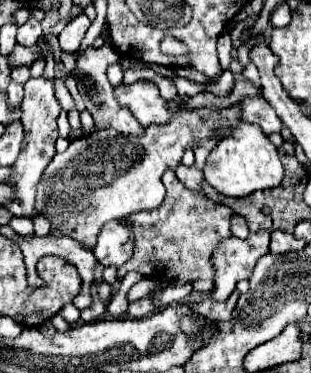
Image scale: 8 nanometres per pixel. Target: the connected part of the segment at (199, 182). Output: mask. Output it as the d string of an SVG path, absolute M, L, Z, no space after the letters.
M180 165L176 171L176 177L192 191L198 191L202 195L202 185L204 185L204 173L196 167L184 167Z

